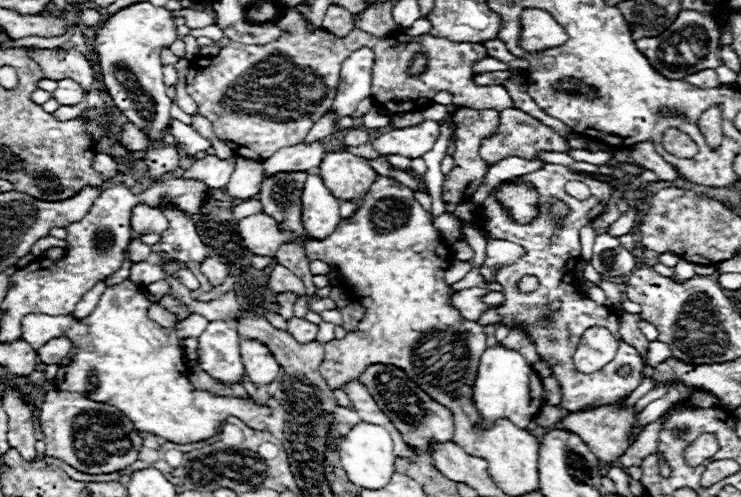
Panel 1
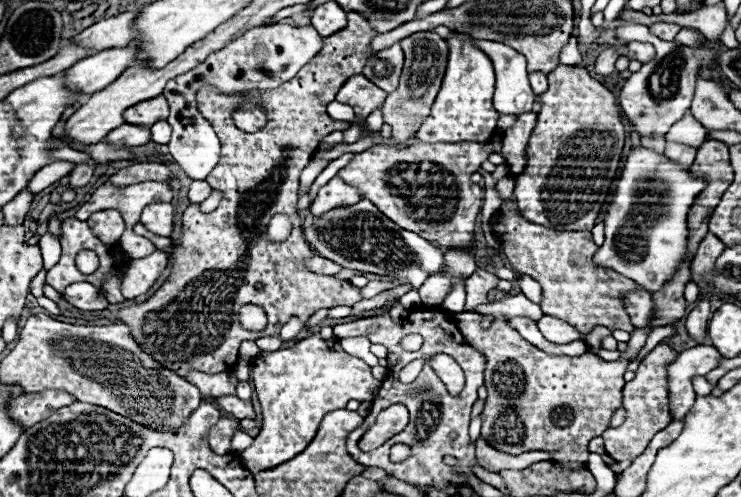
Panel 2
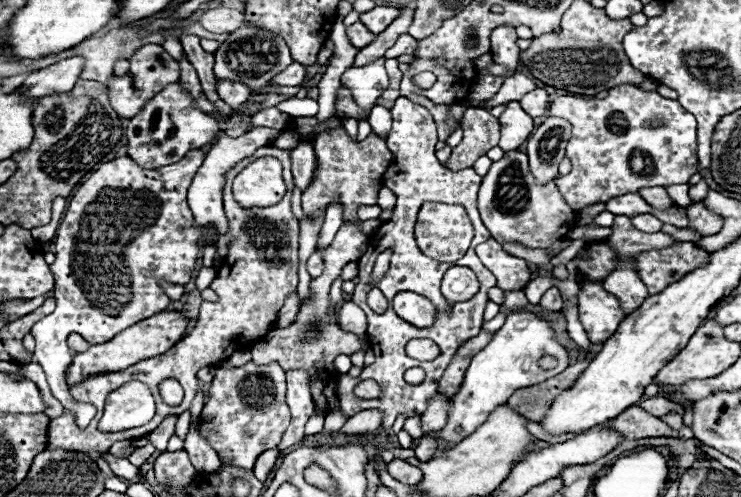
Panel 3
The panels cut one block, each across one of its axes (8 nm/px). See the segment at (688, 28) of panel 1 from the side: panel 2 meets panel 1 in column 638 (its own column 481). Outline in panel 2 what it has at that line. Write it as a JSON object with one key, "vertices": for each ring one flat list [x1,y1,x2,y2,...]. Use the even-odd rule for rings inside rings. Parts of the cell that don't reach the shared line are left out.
{"vertices":[[472,40,472,42,476,44,476,48,484,50,484,54,490,56,494,64,496,74,494,108,500,114,514,114,514,116,530,112,534,104,534,92,528,84,526,58,514,48,508,48,500,42,488,42,488,40]]}

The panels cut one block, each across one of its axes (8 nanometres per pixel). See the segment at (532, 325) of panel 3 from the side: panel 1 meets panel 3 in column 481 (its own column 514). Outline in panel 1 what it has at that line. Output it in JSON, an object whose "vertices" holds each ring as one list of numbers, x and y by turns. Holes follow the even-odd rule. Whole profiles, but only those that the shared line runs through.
{"vertices":[[500,344,486,348,478,366,478,374,472,388,472,402,476,404,476,410,482,418,482,428,492,428,496,420,512,420,518,428,528,428,536,412,542,408,542,382,538,374,532,370,530,364,526,364,524,356,506,350]]}

